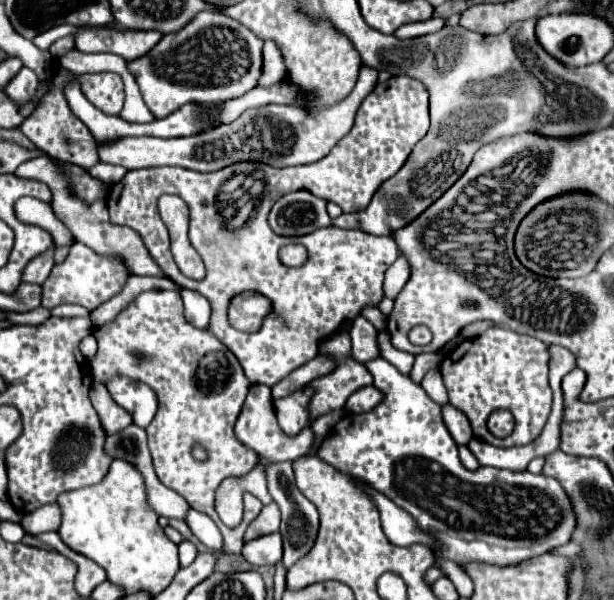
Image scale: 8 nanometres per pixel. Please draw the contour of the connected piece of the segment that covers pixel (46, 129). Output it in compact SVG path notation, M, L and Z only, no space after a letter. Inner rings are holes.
M59 69L59 73L53 77L53 89L41 99L41 103L33 111L33 115L21 125L21 131L38 149L47 154L54 154L59 161L75 164L88 170L99 162L97 143L91 135L91 131L71 113L71 109L63 97L63 83L71 75L73 73Z

